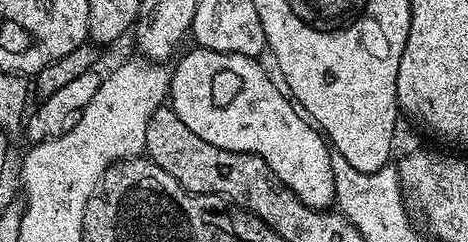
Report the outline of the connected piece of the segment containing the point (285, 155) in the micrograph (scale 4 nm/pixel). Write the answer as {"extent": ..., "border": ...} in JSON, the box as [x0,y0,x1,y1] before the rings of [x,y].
{"extent":[168,47,335,208],"border":[[[193,47],[177,66],[172,66],[168,96],[171,108],[175,115],[179,115],[179,119],[183,119],[183,123],[187,123],[187,127],[191,127],[191,131],[195,131],[195,135],[199,135],[199,139],[207,139],[207,143],[215,143],[215,147],[262,157],[267,167],[271,167],[271,171],[275,171],[275,175],[279,175],[279,179],[283,179],[283,183],[287,183],[287,187],[291,187],[291,191],[295,191],[297,198],[307,207],[330,208],[335,201],[330,146],[324,136],[302,116],[298,106],[283,92],[282,86],[265,74],[261,63],[260,60],[238,53],[220,53]]]}

